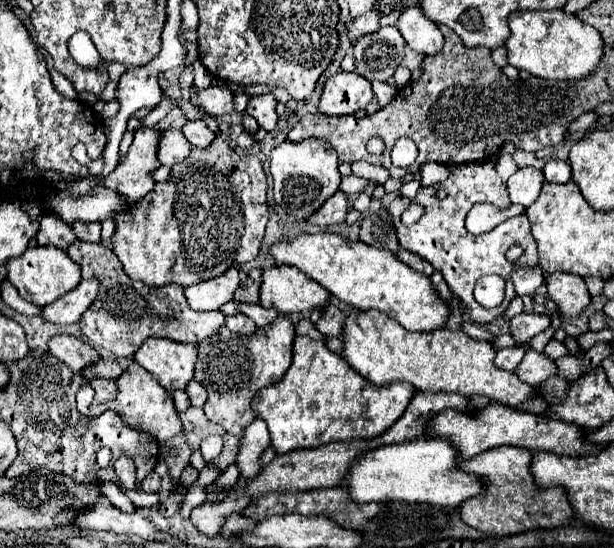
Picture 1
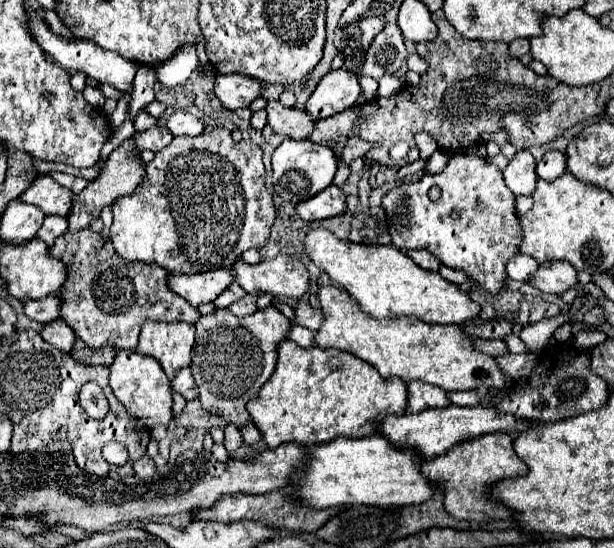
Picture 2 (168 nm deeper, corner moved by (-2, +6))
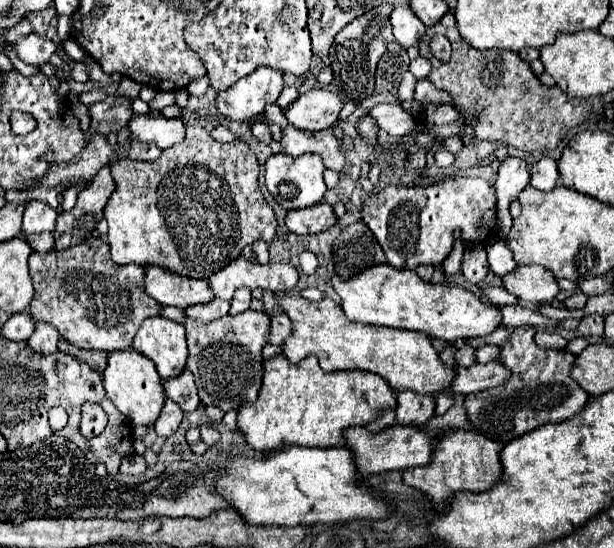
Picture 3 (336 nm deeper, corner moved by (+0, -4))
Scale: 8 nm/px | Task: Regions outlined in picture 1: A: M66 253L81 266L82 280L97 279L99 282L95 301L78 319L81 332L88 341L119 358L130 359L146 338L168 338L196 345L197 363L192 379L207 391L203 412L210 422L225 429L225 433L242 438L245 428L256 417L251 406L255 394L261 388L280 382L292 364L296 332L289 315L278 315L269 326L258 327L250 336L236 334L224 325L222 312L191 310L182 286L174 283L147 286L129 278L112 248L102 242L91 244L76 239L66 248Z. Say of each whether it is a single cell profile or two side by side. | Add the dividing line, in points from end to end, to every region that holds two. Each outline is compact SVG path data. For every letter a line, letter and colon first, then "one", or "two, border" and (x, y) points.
A: two, border (223, 325), (214, 334), (205, 337), (196, 345)

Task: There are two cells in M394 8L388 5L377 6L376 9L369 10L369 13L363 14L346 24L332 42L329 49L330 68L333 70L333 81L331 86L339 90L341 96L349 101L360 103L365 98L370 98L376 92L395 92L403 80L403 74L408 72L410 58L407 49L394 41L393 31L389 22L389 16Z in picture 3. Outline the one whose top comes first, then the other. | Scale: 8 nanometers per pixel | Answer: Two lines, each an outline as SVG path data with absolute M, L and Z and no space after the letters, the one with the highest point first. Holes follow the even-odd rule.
M388 5L377 6L346 24L332 42L329 49L330 68L333 70L331 86L339 90L341 96L349 101L360 103L365 98L370 98L376 92L376 69L381 55L387 50L390 42L394 41L393 31L389 16L394 8Z
M397 41L390 42L376 69L377 92L395 92L403 80L403 74L408 72L409 65L407 49Z

